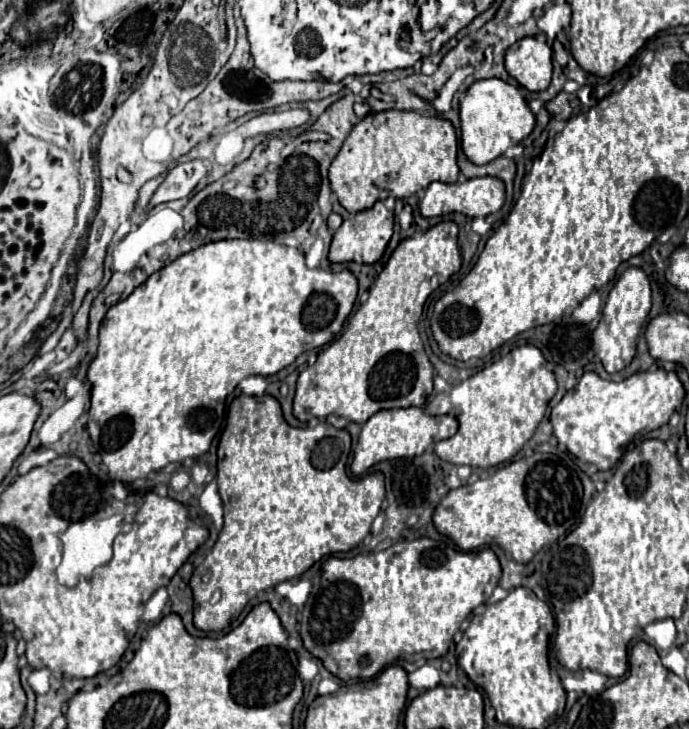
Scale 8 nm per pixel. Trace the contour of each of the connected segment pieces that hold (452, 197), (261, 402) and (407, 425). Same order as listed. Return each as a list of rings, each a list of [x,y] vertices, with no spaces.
[[[483,176],[483,178],[471,178],[463,184],[445,184],[445,182],[433,182],[425,190],[423,200],[419,202],[419,210],[425,218],[431,216],[441,216],[441,214],[451,214],[451,212],[461,212],[469,218],[485,218],[493,212],[497,212],[505,202],[505,186],[499,178],[493,176]]]
[[[241,394],[231,402],[227,426],[217,448],[217,486],[225,508],[225,524],[213,550],[189,582],[195,598],[193,622],[197,630],[227,630],[251,594],[299,578],[323,556],[349,552],[371,532],[371,522],[379,514],[385,498],[383,474],[351,480],[345,470],[349,442],[351,436],[347,430],[337,430],[327,422],[319,422],[315,428],[291,428],[283,420],[279,402],[269,394]]]
[[[411,406],[411,408],[397,408],[397,410],[381,410],[363,424],[351,462],[351,472],[353,476],[361,476],[377,462],[419,456],[431,446],[431,442],[437,442],[441,438],[449,438],[449,436],[439,436],[435,416],[425,414],[421,408]]]

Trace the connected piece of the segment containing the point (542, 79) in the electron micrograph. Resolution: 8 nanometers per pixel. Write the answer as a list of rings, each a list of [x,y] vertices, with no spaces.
[[[521,38],[505,54],[505,70],[529,92],[543,92],[551,82],[551,48],[537,38]]]

